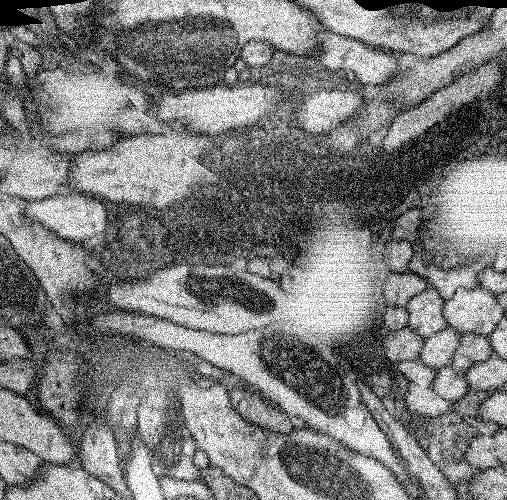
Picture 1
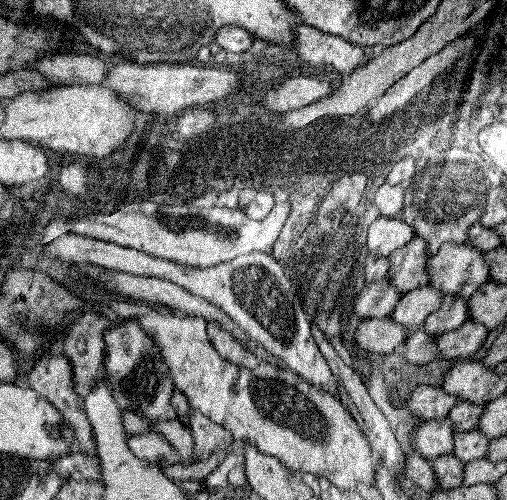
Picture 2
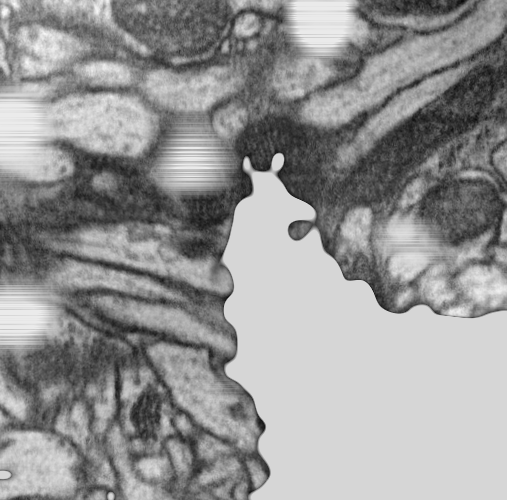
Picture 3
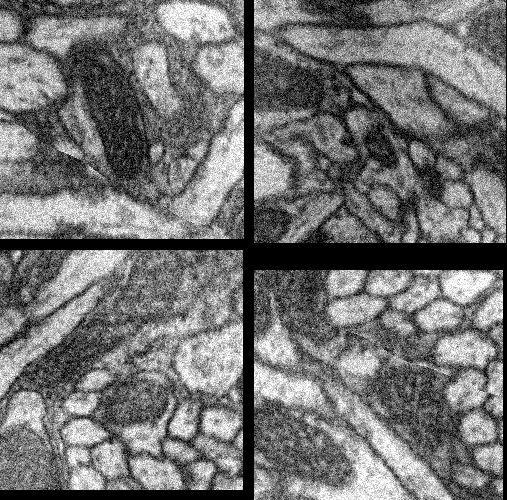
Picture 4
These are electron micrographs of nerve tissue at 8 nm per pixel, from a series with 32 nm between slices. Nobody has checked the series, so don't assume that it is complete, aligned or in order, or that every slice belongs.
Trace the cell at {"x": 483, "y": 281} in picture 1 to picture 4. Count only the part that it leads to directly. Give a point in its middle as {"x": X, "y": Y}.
{"x": 181, "y": 453}

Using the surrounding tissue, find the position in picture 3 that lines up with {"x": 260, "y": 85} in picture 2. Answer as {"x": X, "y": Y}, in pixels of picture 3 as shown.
{"x": 276, "y": 70}

